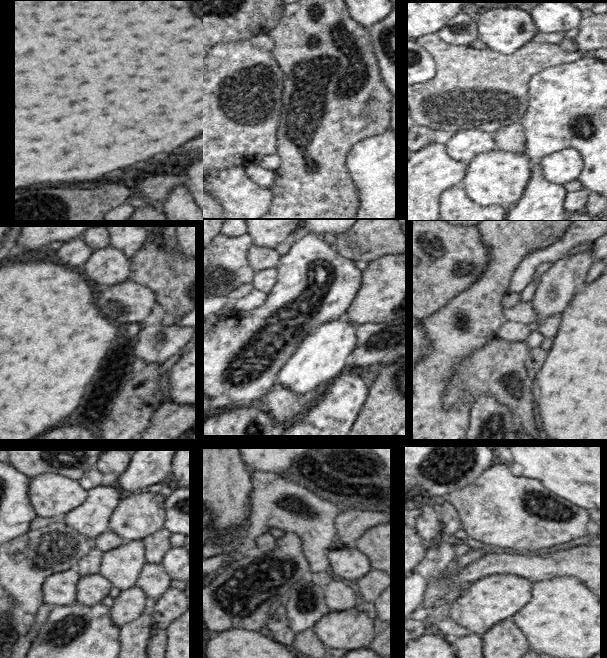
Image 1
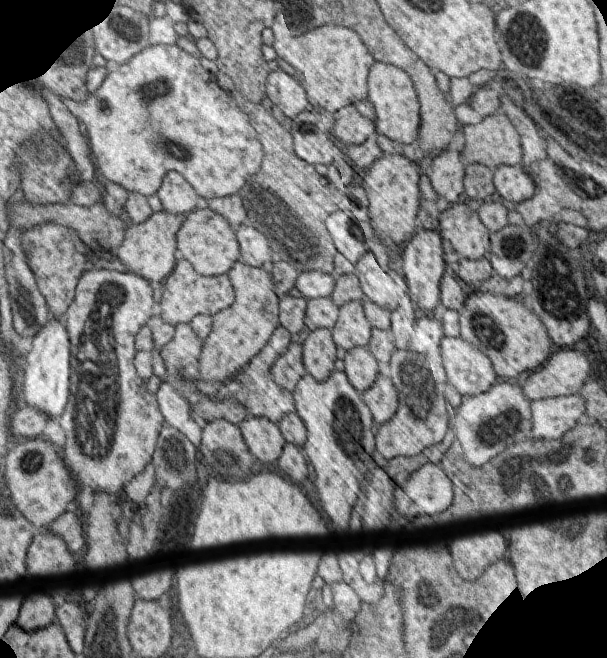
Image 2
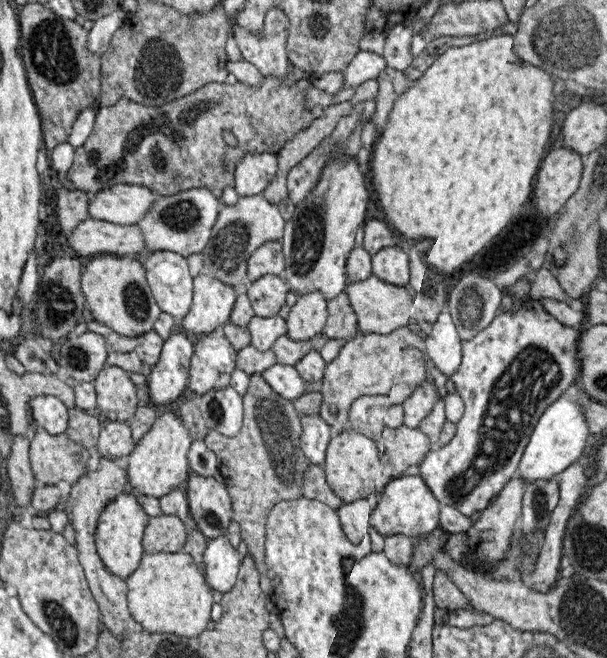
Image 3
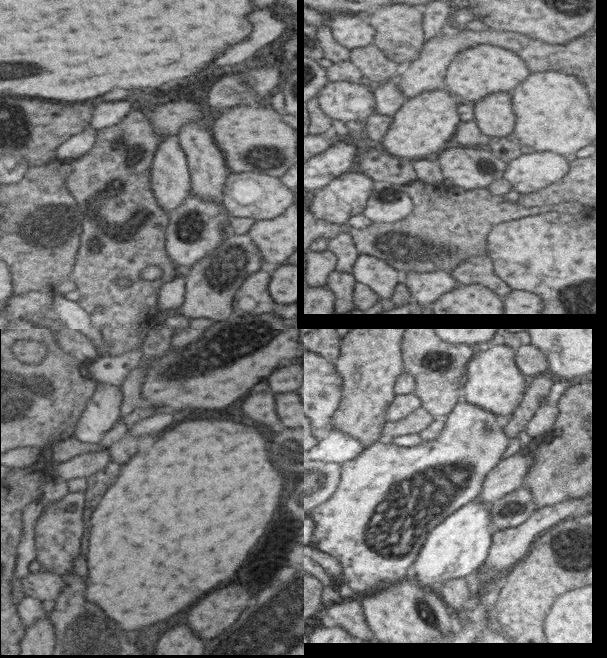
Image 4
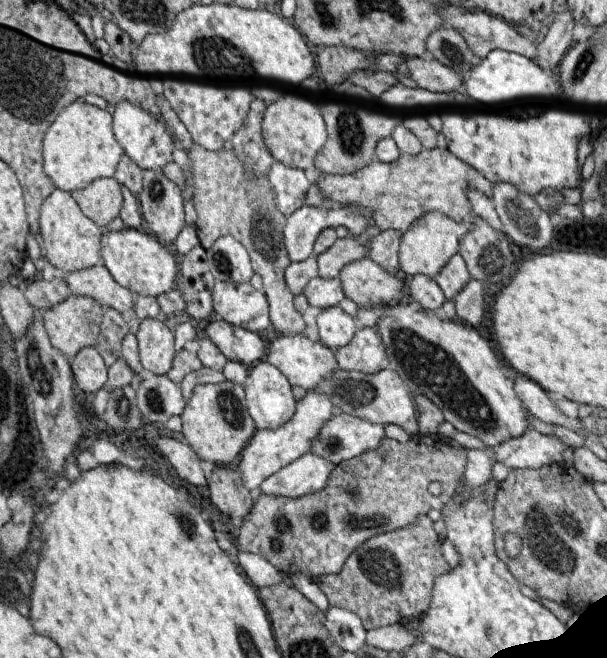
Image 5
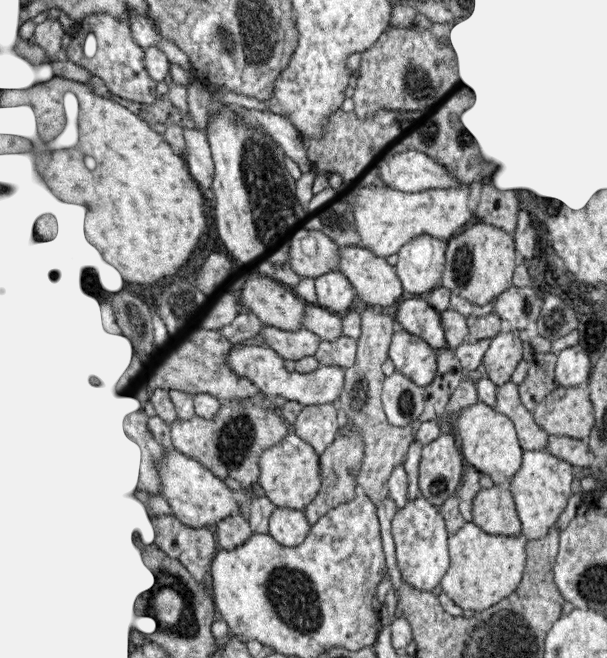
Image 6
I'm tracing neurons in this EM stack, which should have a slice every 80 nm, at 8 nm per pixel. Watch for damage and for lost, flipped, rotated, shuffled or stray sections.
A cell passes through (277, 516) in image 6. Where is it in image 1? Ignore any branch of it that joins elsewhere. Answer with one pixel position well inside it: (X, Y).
(563, 167)

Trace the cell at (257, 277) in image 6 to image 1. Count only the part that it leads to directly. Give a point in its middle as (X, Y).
(129, 605)

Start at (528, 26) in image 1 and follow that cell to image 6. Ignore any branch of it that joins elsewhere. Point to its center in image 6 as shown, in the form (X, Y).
(440, 467)

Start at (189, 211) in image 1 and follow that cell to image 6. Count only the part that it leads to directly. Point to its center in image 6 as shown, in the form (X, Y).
(414, 170)

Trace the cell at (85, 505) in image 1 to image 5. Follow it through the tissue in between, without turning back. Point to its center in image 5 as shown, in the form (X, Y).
(306, 363)

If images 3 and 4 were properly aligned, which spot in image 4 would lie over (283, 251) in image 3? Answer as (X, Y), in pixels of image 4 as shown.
(249, 311)

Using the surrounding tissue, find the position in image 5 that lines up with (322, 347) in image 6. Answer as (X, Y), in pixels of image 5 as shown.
(319, 268)

